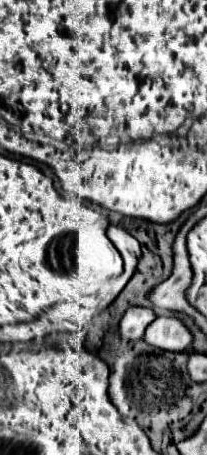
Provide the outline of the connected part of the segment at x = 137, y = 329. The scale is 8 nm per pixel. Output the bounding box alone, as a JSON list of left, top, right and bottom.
[120,306,156,340]

